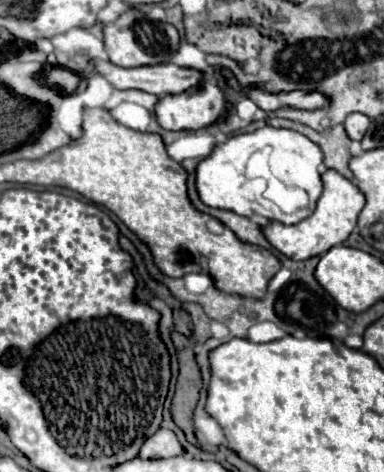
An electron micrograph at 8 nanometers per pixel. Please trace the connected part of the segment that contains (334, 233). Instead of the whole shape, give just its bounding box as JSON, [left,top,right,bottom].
[262,170,364,260]

